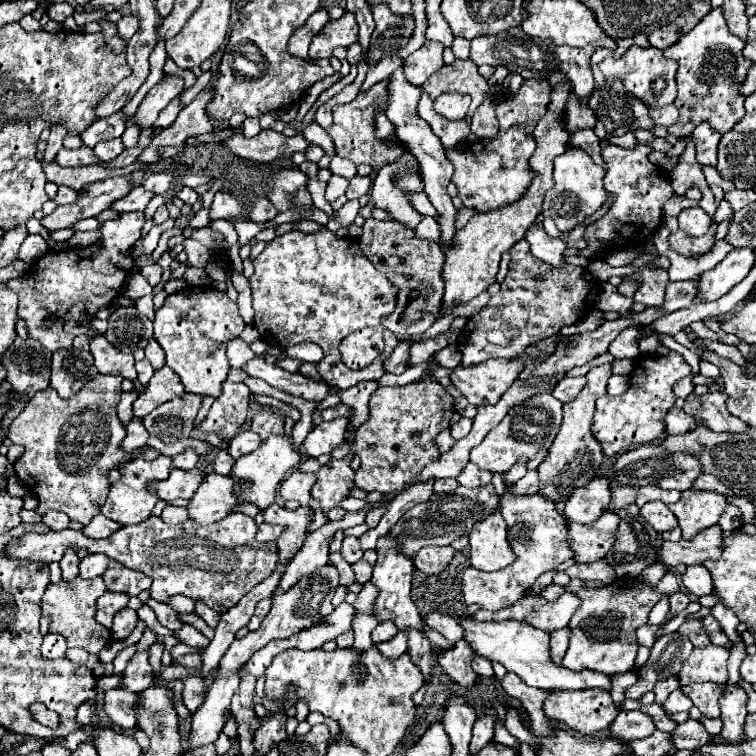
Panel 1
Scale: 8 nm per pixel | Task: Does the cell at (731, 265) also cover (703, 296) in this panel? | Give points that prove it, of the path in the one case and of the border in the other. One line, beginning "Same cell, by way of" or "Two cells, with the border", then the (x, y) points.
Same cell, by way of (723, 285)

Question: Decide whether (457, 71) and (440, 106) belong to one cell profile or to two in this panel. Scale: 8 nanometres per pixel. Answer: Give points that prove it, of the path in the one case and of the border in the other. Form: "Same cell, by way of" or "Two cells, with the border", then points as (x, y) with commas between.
Two cells, with the border (433, 101), (441, 95), (450, 92), (470, 95), (471, 104), (466, 119)

